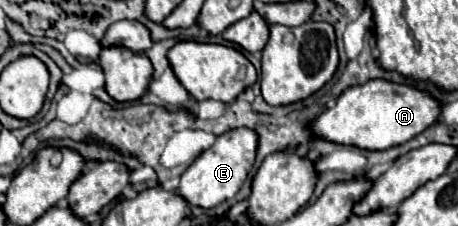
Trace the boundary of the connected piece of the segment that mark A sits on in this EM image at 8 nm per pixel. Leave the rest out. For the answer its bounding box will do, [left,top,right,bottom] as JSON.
[312,79,442,151]

